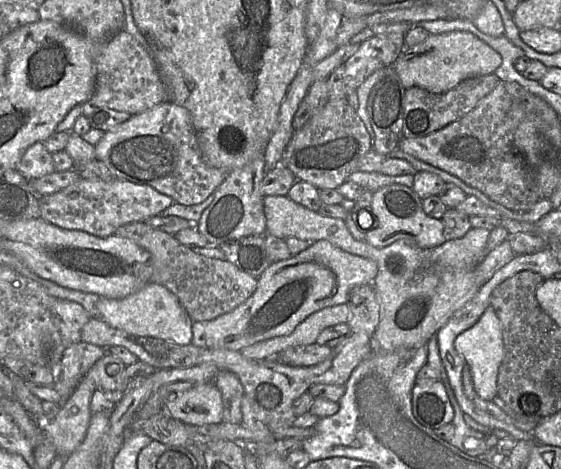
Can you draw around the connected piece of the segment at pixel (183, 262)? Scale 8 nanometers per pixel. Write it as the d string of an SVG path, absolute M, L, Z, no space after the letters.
M145 222L123 225L115 235L132 240L150 254L153 263L151 282L171 291L193 322L210 321L233 311L257 289L258 279L231 262L199 255L182 245L174 235L154 229Z

